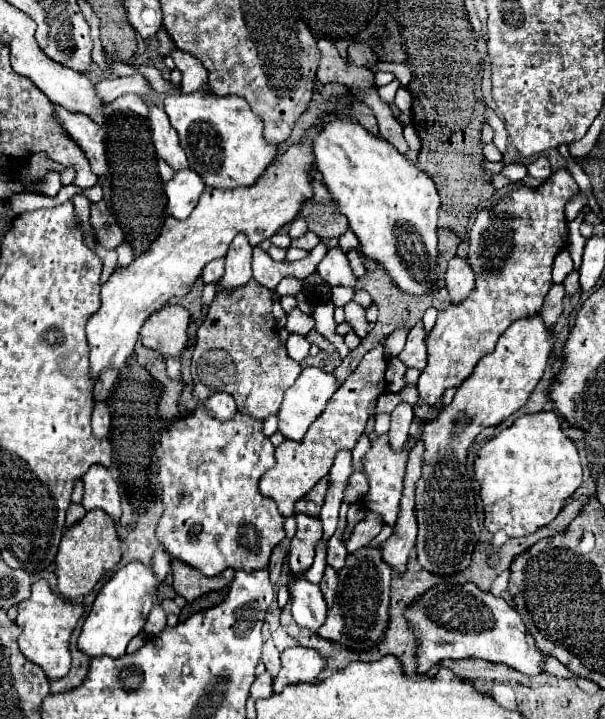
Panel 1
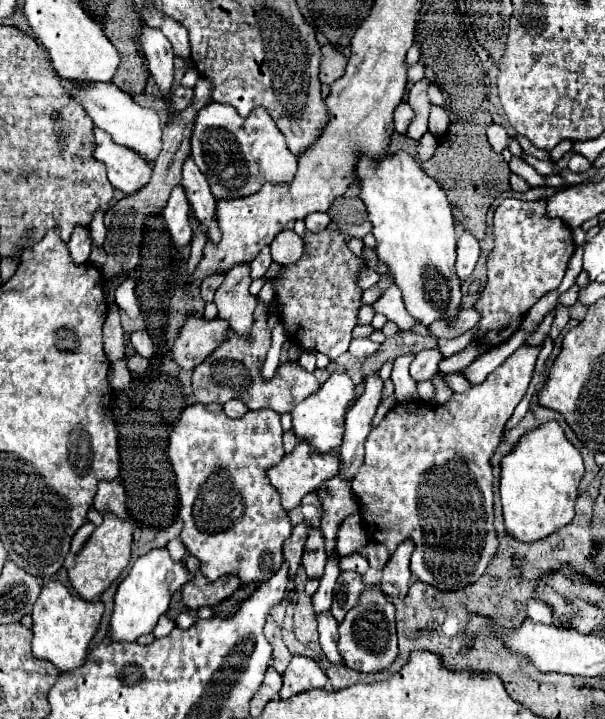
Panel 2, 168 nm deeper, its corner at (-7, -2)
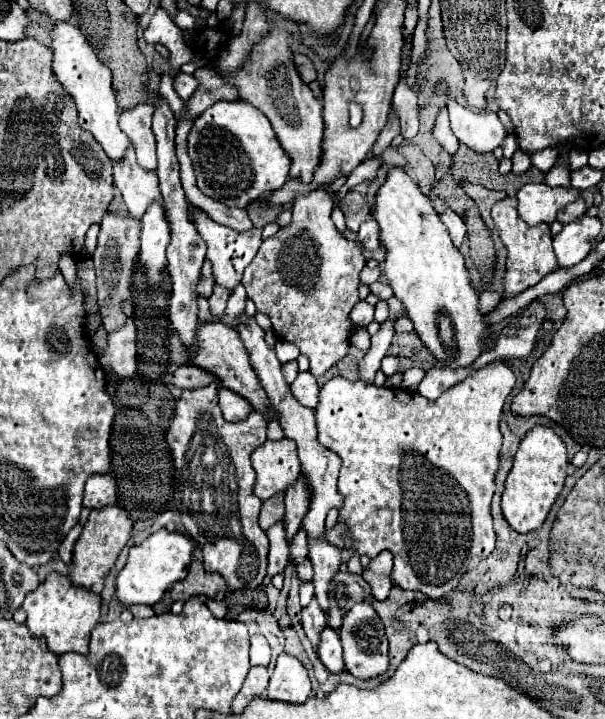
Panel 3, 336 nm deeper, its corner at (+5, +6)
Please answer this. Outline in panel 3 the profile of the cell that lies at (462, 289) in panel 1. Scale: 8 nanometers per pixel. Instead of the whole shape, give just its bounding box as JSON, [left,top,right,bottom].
[440,208,466,246]

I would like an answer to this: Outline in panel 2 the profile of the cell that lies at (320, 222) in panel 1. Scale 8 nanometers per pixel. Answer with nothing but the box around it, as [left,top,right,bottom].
[328,198,372,238]

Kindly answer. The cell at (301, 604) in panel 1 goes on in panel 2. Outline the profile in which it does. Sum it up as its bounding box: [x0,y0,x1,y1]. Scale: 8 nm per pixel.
[316,612,342,664]

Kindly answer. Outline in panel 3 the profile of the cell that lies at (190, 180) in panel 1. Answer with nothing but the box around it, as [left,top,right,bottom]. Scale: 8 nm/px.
[140,202,170,286]

